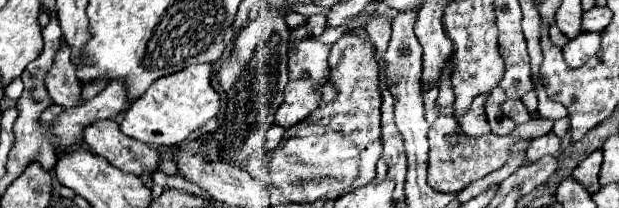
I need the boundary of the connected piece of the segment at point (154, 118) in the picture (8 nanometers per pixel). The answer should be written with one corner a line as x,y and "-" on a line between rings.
191,65
175,75
167,75
157,79
143,97
135,99
125,115
119,119
119,127
125,135
131,135
137,141
151,143
153,147
171,147
175,143
183,143
189,133
203,127
211,117
215,117
221,109
221,95
211,85
213,65

